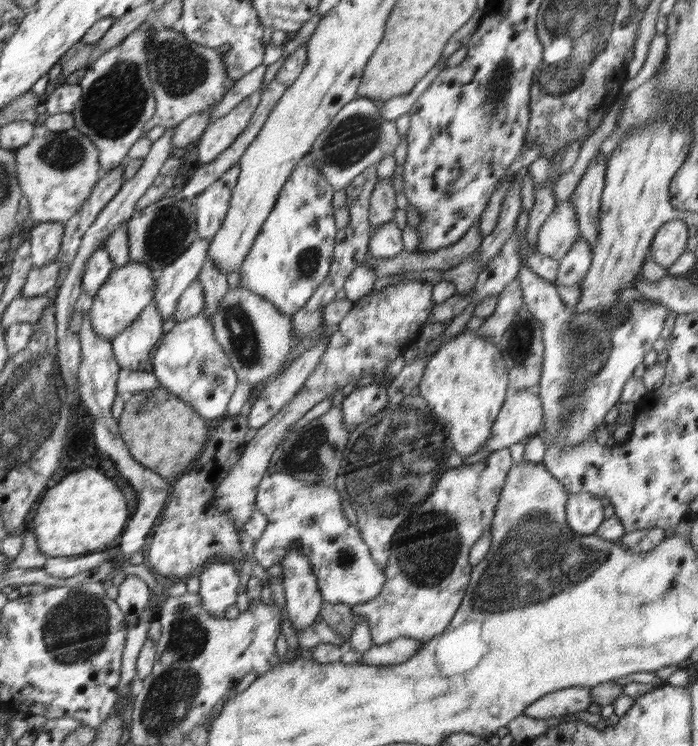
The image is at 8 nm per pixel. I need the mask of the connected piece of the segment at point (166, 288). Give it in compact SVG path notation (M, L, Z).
M196 239L156 276L154 302L164 320L172 320L180 295L198 278L211 239Z

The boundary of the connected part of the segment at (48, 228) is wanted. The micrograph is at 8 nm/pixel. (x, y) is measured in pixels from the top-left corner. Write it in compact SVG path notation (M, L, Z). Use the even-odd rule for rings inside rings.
M40 222L31 230L30 258L34 267L42 268L57 258L64 231L62 222Z

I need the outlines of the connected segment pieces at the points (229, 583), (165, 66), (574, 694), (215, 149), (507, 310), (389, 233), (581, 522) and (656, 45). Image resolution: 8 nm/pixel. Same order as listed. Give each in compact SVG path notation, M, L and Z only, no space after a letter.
M216 561L199 573L202 606L215 617L224 617L224 611L236 603L238 596L238 569L229 562Z
M150 25L150 32L147 59L151 65L148 70L155 94L155 111L143 126L146 133L154 126L176 127L191 114L218 104L234 84L223 63L222 55L226 48L208 48L190 42L179 27L163 29Z
M572 686L540 697L525 708L522 715L537 719L568 716L581 710L587 710L591 703L591 687Z
M264 87L239 102L228 114L209 124L197 142L198 161L201 165L214 161L238 138L250 122L253 112L261 101Z
M518 275L513 278L498 294L494 312L484 319L482 326L475 327L475 334L497 346L504 336L508 325L517 317L518 311L524 308L523 292Z
M394 221L381 224L371 233L369 254L377 259L392 258L403 251L402 231Z
M580 492L567 498L565 513L568 526L576 533L590 535L604 522L605 501Z
M656 34L648 47L646 59L643 62L642 67L634 78L627 77L621 88L622 94L630 93L636 88L640 87L640 85L655 75L655 73L661 67L661 64L665 59L667 48L666 34Z

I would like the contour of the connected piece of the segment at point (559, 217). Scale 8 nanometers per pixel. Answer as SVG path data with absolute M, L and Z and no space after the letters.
M562 201L556 205L538 231L537 252L560 261L569 253L579 235L572 202Z

